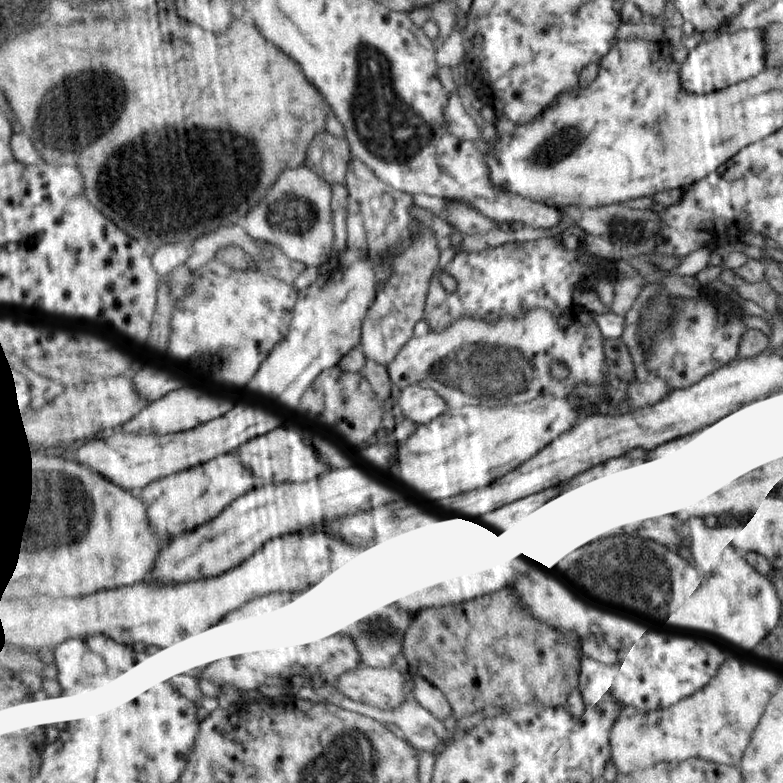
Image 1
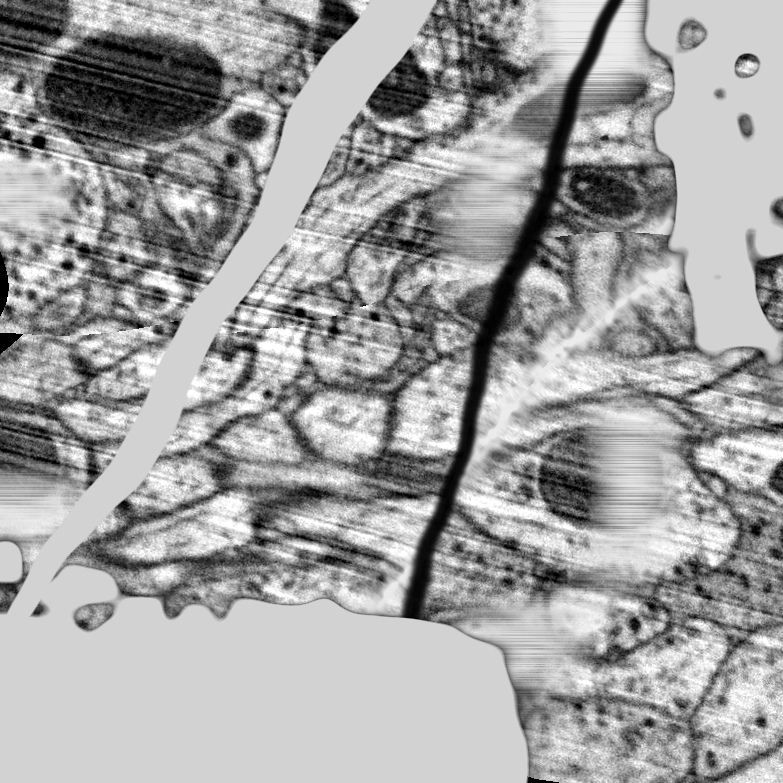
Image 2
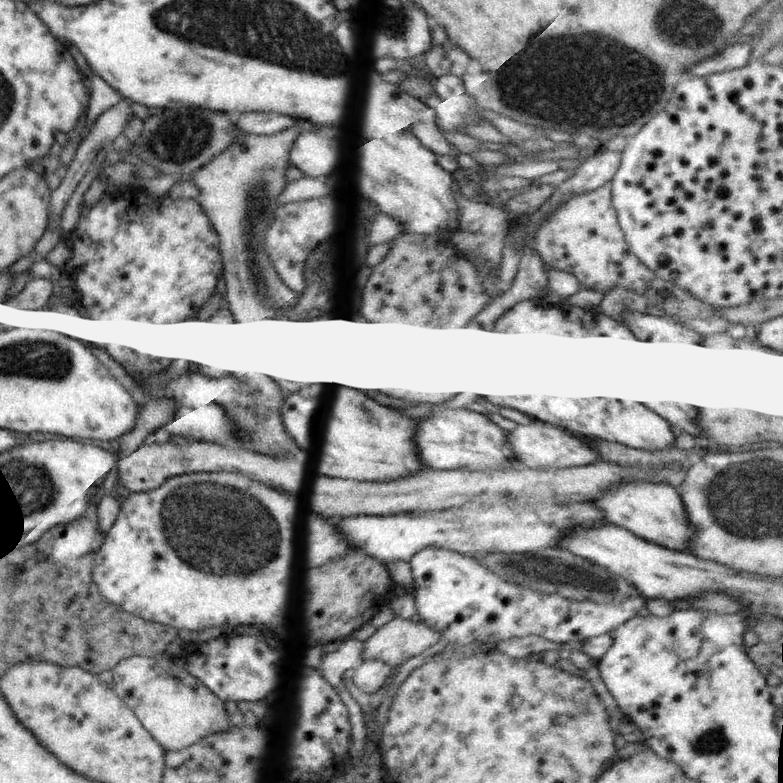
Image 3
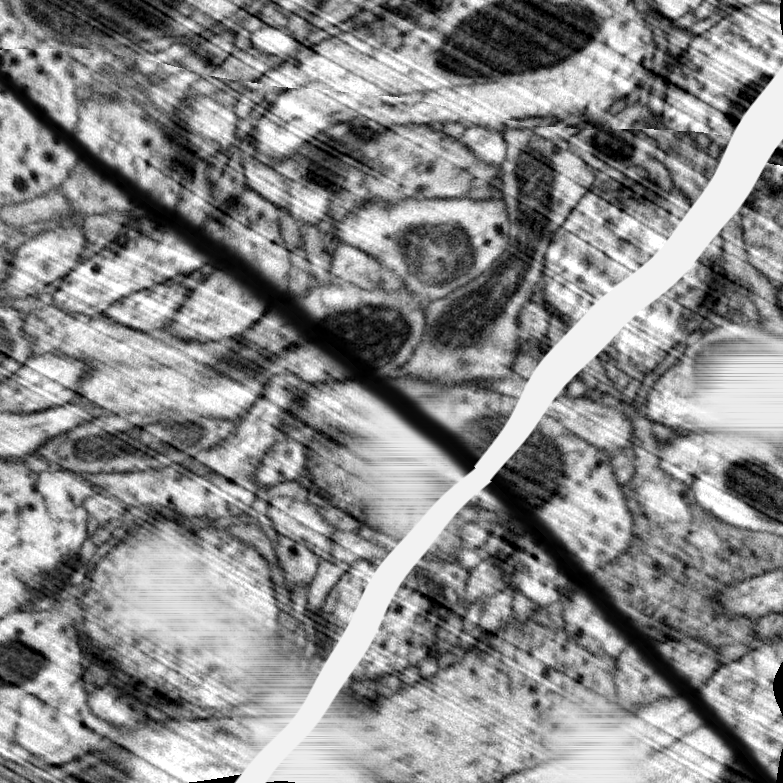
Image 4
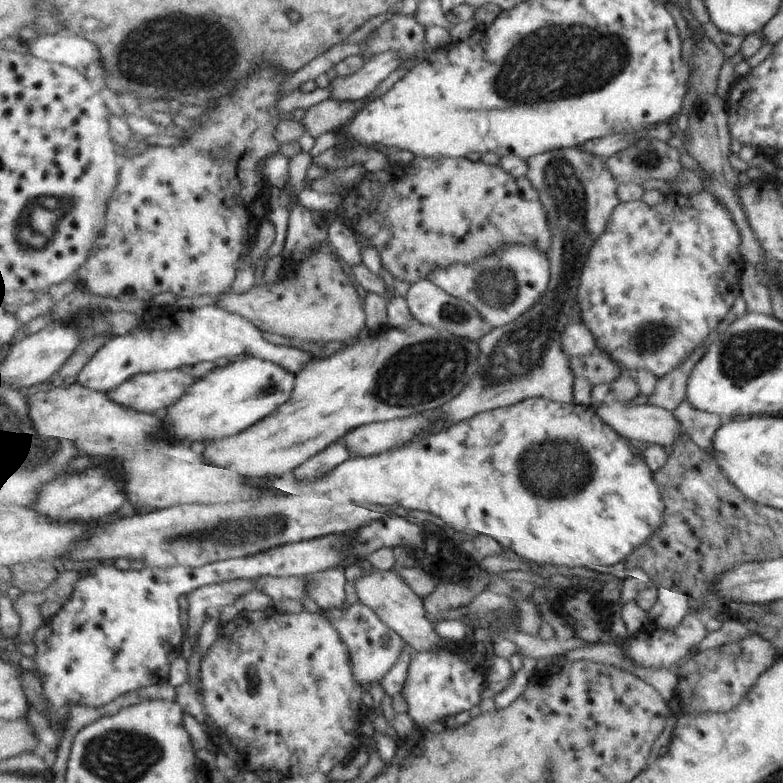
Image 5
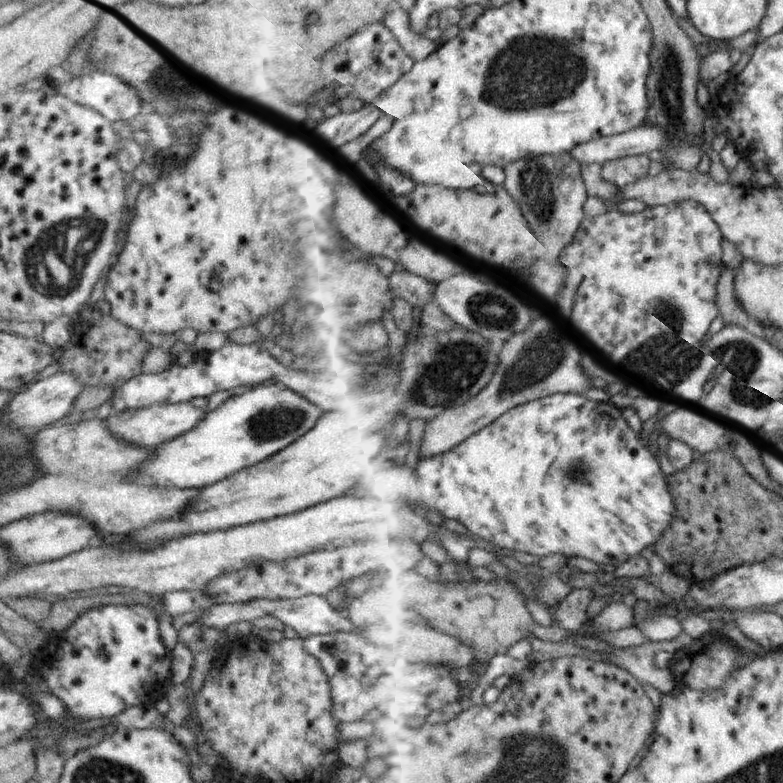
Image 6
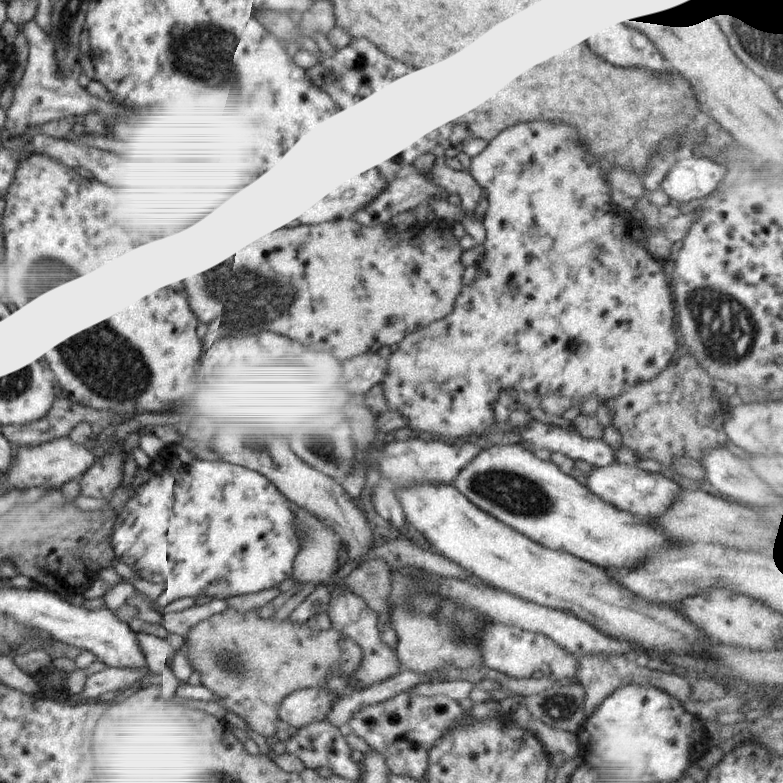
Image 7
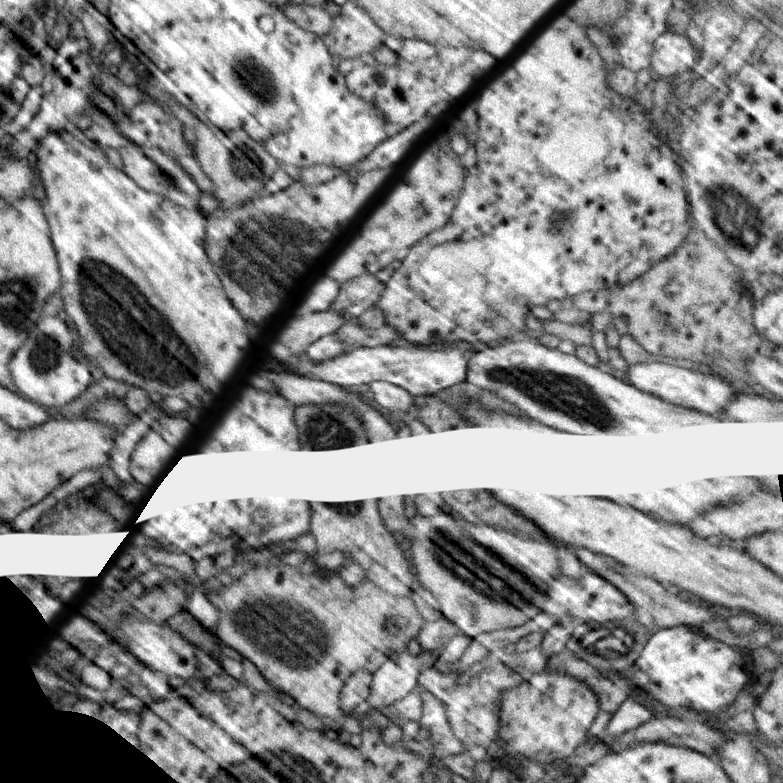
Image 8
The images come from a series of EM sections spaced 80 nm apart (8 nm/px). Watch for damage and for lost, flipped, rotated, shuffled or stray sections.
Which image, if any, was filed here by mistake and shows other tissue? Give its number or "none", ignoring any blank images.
none

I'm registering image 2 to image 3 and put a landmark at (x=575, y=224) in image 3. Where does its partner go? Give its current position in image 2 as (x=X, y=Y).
(x=139, y=241)

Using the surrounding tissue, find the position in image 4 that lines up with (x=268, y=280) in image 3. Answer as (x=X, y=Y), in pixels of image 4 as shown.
(x=505, y=271)

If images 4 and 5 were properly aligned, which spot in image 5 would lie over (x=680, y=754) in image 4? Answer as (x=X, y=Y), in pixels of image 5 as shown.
(x=735, y=778)

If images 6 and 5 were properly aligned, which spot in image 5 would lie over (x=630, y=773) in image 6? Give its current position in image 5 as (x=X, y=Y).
(x=640, y=777)

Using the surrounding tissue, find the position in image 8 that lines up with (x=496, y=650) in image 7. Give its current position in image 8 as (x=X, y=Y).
(x=534, y=594)

